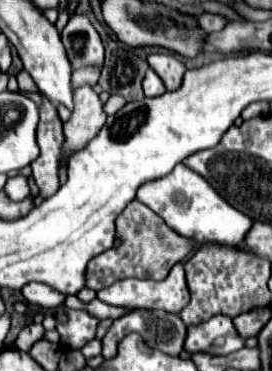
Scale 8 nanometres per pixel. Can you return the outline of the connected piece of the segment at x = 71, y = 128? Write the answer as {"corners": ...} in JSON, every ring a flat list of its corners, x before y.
{"corners":[[90,83,82,85,80,89,74,91,74,115,64,123,64,135,66,135,66,141,64,141,64,153,62,157,70,151,70,149,82,149,86,147,86,143,98,135,98,131,102,129,102,125,106,123,106,113,104,113,104,103,100,101,98,93,94,91,94,87]]}

